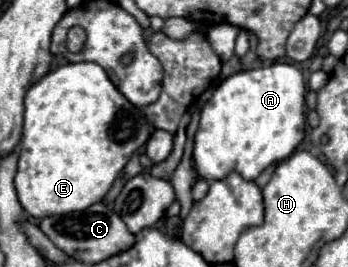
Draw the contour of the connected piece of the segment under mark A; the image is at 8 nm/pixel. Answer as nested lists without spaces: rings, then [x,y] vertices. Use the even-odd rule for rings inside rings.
[[[289,63],[243,69],[223,79],[201,109],[193,161],[207,181],[225,179],[233,169],[253,181],[271,163],[283,161],[305,137],[305,79]]]

